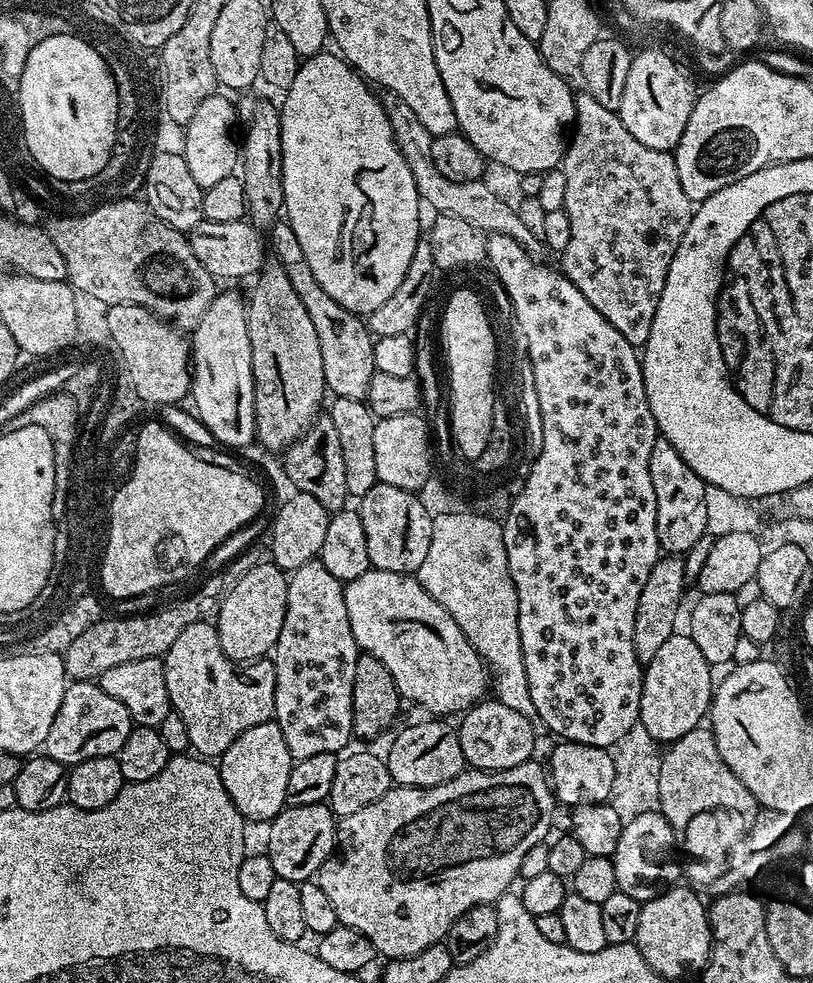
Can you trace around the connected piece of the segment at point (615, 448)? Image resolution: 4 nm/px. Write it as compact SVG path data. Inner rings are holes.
M493 232L488 236L488 241L486 242L486 264L487 267L492 267L493 274L500 279L500 284L504 287L504 292L508 295L509 302L512 303L512 312L516 315L517 322L520 323L520 332L524 335L525 346L528 347L526 364L533 370L535 393L538 394L538 405L542 418L541 452L531 461L530 466L532 466L532 469L529 470L528 476L525 475L523 477L524 485L522 486L522 494L516 496L514 506L510 506L507 516L503 517L502 520L504 526L504 545L506 546L506 562L510 570L510 578L514 582L514 590L518 594L518 638L522 642L522 662L526 662L526 682L530 690L530 699L534 702L534 710L538 710L538 715L542 717L542 722L548 727L548 731L553 737L556 735L560 736L556 738L564 742L609 749L614 742L618 741L618 739L622 738L624 734L631 730L631 727L634 726L640 718L644 668L634 650L634 614L638 614L638 597L642 595L642 586L646 586L646 578L650 578L650 570L654 570L654 566L660 561L662 555L662 549L658 542L658 498L654 494L654 482L650 482L650 450L654 450L654 442L658 438L658 429L654 414L650 410L650 402L646 398L644 370L637 349L630 342L626 342L626 338L622 338L622 334L618 334L618 330L614 330L614 326L610 326L610 322L606 322L606 318L602 318L602 314L598 314L598 310L594 310L594 306L590 306L590 302L586 302L582 290L578 290L578 286L574 286L574 282L570 282L563 271L556 269L555 272L554 269L547 268L546 265L540 263L544 262L530 255L514 238L498 232Z

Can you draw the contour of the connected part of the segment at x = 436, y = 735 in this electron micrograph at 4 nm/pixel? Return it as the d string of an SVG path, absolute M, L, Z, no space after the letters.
M424 718L421 724L412 724L404 728L392 740L386 751L388 769L393 781L405 788L433 788L450 782L466 765L462 754L462 742L459 731L448 725L444 718Z

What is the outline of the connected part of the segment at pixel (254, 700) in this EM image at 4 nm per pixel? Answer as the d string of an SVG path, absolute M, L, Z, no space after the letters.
M203 620L186 626L162 659L172 711L186 722L191 751L197 757L218 758L238 734L273 719L275 663L268 658L251 662L229 660L220 645L215 623Z

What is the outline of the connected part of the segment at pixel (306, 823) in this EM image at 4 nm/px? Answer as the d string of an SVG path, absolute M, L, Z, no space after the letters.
M327 803L285 806L267 825L266 854L274 866L277 877L297 882L311 881L336 850L337 823L337 817L333 816Z

